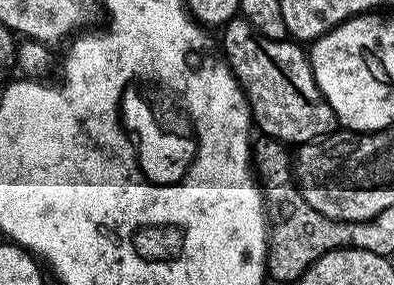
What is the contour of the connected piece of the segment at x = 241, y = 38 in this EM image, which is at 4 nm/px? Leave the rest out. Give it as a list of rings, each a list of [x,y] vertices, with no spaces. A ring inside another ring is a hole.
[[[242,18],[222,25],[221,52],[231,72],[247,95],[254,127],[288,146],[310,144],[336,131],[335,111],[321,94],[311,69],[308,53],[294,39],[265,38]],[[299,47],[299,48],[298,48]]]

